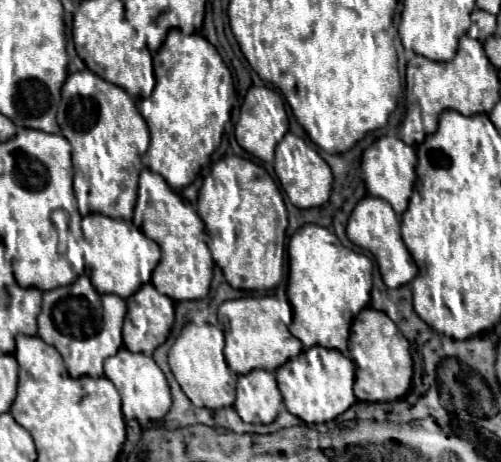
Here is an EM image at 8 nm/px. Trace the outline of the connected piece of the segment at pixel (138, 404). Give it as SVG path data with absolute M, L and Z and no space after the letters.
M122 347L116 355L104 361L104 375L116 385L122 397L122 413L126 419L136 419L140 423L146 423L146 421L158 421L168 413L172 403L170 389L164 373L160 371L160 367L154 363L152 357L144 353L130 353L128 349Z

